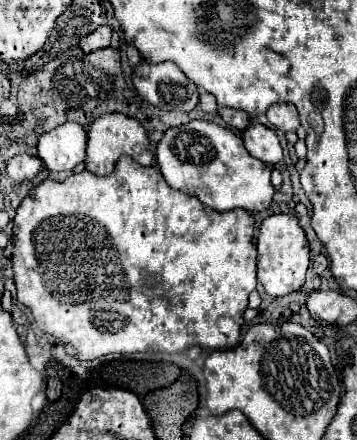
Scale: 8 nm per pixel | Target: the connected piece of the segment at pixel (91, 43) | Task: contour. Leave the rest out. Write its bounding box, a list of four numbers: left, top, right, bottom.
[80,27,112,53]

